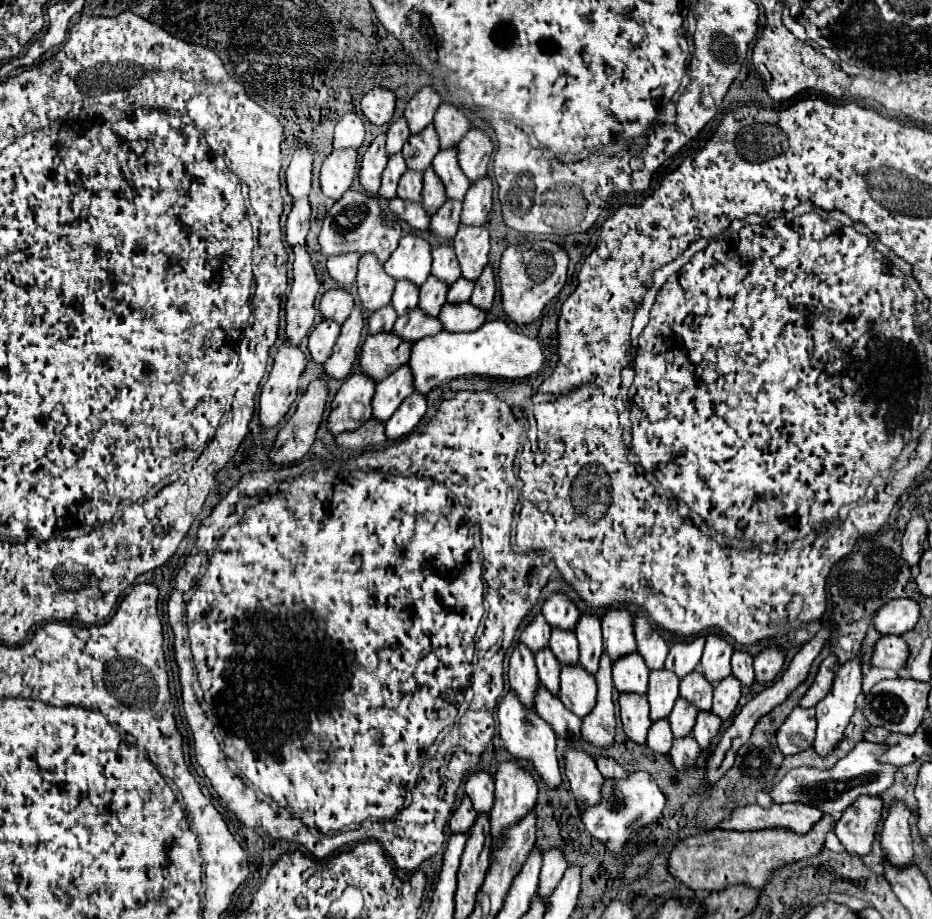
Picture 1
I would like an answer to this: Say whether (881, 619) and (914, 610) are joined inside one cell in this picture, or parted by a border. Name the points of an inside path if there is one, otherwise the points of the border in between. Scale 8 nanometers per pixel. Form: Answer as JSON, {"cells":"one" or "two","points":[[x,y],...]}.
{"cells":"one","points":[[912,613]]}

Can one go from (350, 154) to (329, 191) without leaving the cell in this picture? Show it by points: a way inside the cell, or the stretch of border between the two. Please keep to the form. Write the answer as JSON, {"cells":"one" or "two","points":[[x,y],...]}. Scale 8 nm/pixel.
{"cells":"one","points":[[340,168]]}

